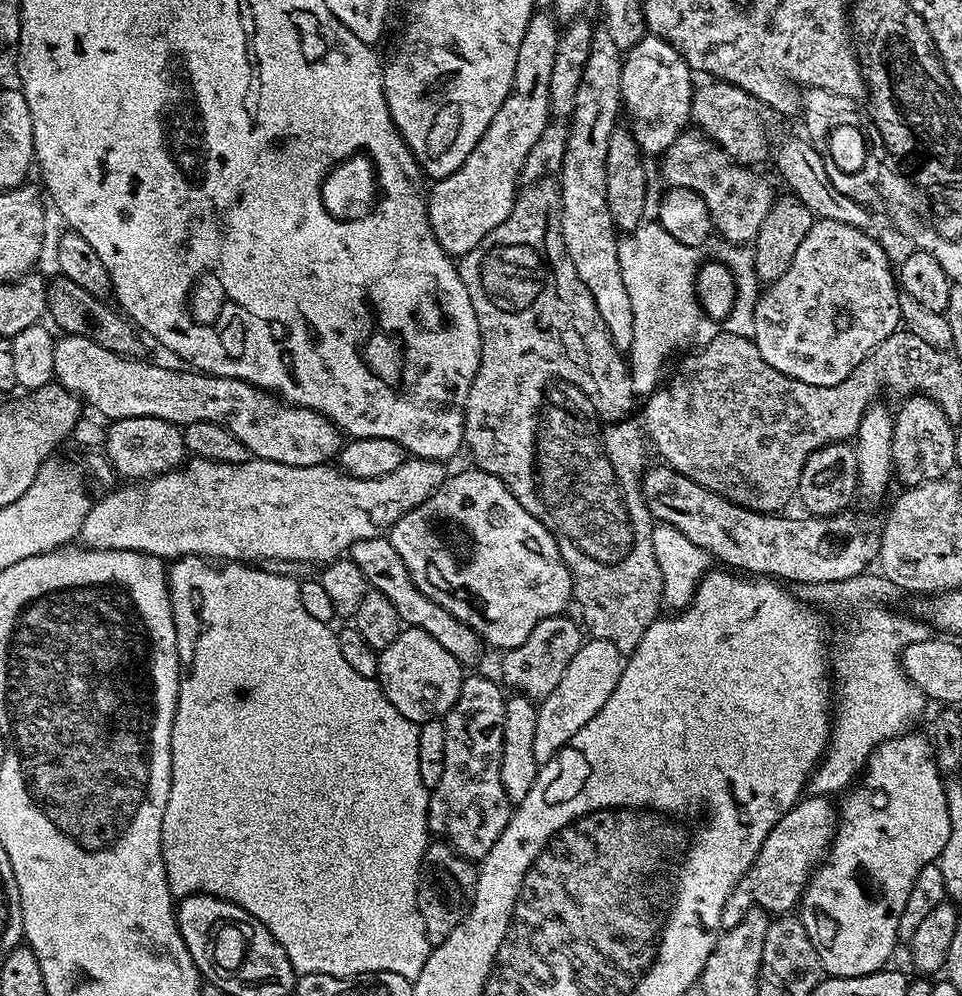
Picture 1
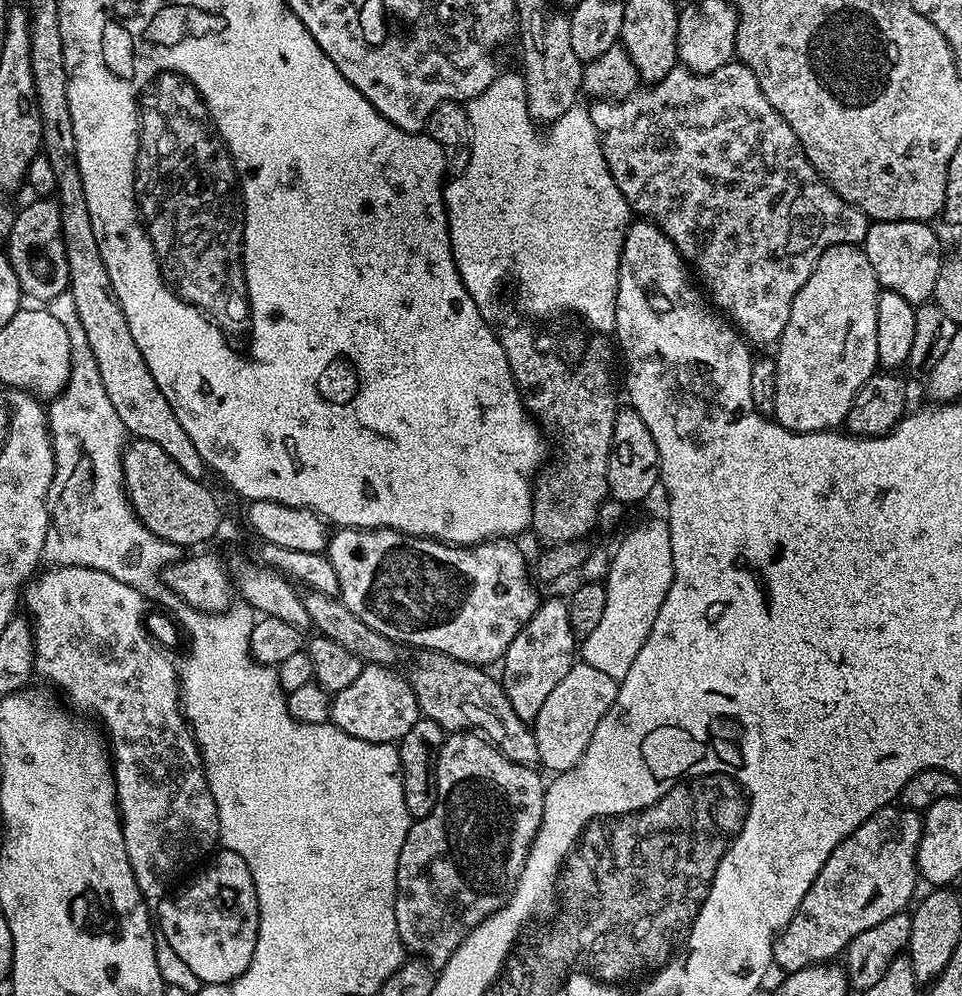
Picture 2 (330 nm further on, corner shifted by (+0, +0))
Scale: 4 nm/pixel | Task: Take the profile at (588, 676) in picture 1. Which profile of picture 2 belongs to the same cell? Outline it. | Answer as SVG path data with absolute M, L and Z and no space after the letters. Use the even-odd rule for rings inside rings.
M583 662L573 664L570 674L554 686L534 722L538 761L549 768L549 773L565 772L579 762L586 746L590 746L590 738L594 738L594 730L598 730L598 722L610 710L617 687L618 681L610 674L602 674L602 670Z

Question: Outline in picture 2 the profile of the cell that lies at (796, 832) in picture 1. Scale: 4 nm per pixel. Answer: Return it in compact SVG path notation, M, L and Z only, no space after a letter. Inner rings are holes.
M899 806L879 808L873 816L866 818L866 822L862 822L862 826L858 826L858 830L854 830L833 850L830 858L826 858L822 870L818 870L810 890L806 890L802 898L800 909L776 937L772 947L773 965L777 969L780 967L781 973L787 974L811 968L813 964L835 961L849 942L858 934L862 934L862 930L870 930L870 926L878 926L878 922L905 911L917 895L916 851L923 829L921 813Z

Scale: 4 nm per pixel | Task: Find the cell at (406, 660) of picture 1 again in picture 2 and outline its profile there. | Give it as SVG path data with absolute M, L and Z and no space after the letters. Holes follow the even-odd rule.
M365 664L364 669L358 674L358 678L354 678L354 682L350 682L350 686L346 686L346 690L335 693L331 697L331 701L330 720L331 723L338 726L338 730L342 730L354 738L362 738L366 742L375 744L396 744L410 731L410 726L414 726L414 722L421 719L422 716L411 683L405 677L403 680L396 670L383 664Z

